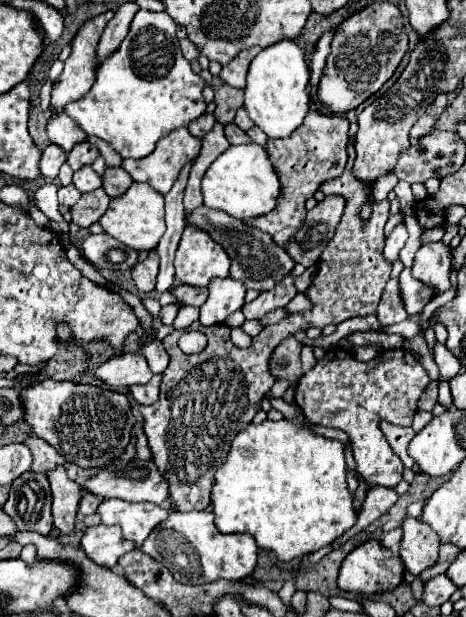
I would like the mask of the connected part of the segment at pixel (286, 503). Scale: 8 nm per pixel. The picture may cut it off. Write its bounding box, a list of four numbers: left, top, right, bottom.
[212,419,356,561]

